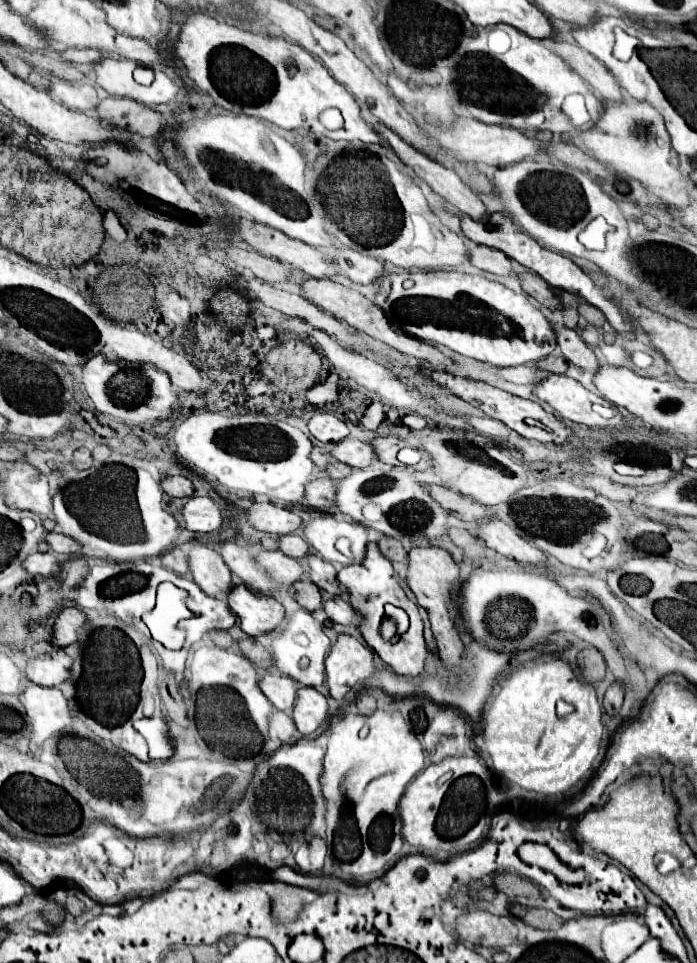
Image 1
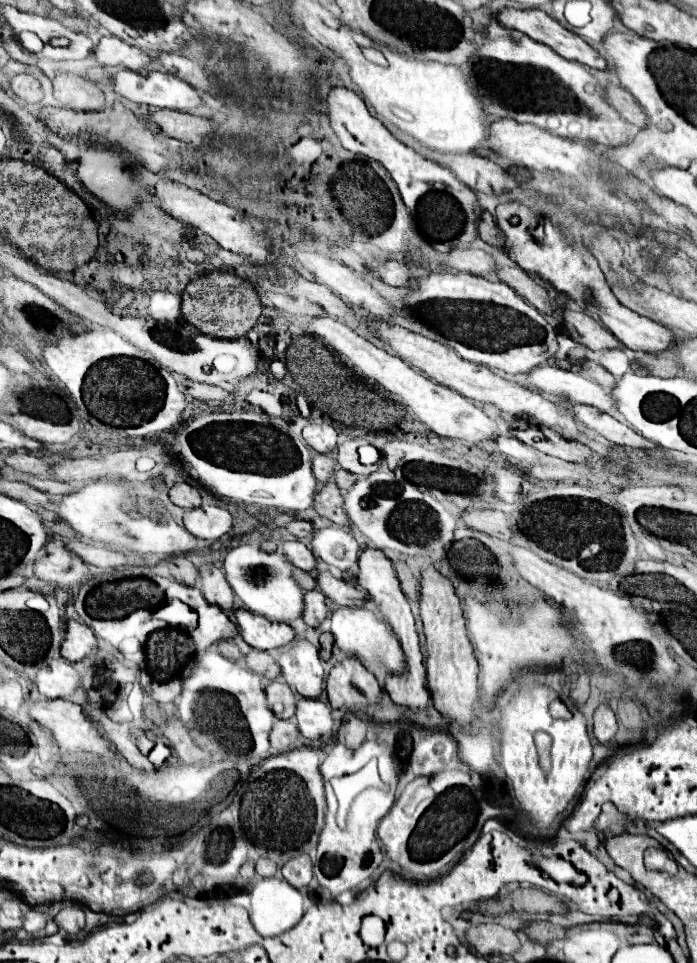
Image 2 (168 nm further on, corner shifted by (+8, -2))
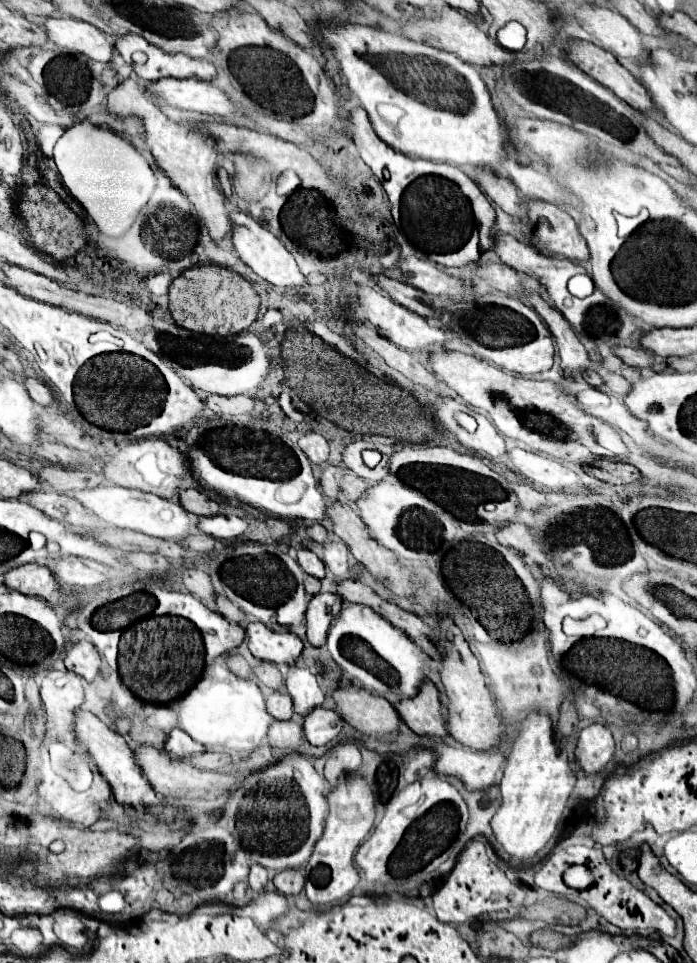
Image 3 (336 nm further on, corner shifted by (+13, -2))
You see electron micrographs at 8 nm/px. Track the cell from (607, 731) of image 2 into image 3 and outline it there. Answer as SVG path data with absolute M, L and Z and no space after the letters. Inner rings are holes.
M593 723L585 727L579 735L575 747L575 761L585 771L585 775L601 773L615 753L615 741L605 725Z

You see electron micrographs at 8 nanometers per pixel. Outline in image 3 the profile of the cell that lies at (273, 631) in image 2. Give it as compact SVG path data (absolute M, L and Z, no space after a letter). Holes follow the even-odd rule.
M249 623L247 637L253 657L261 661L295 663L303 651L303 641L295 633L277 633L263 623Z

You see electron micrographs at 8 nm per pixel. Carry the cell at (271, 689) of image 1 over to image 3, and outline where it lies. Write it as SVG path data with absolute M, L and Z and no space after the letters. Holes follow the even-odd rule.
M275 691L267 697L267 711L279 721L287 721L293 715L293 701L289 695Z

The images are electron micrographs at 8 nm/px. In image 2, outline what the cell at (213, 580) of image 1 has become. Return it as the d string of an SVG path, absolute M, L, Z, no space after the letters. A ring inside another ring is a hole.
M208 565L198 567L198 571L200 571L200 589L204 599L212 605L218 605L224 611L232 611L236 607L236 601L232 595L232 587L228 587L228 581L224 579L224 573L218 567L210 571Z

